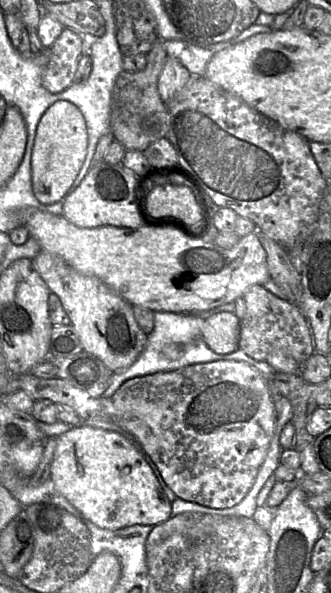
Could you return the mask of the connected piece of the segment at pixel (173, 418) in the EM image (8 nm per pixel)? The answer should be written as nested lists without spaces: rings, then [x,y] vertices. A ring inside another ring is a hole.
[[[222,359],[133,377],[123,382],[110,397],[92,397],[59,377],[43,379],[29,373],[17,378],[20,388],[33,400],[49,399],[53,403],[61,403],[71,408],[82,421],[93,417],[104,418],[131,433],[177,497],[215,509],[233,507],[247,495],[265,460],[275,431],[276,408],[267,380],[245,361]]]

